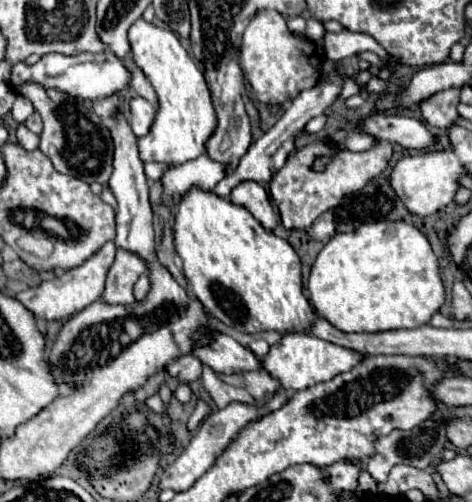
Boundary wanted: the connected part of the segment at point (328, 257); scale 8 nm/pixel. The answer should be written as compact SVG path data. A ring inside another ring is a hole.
M405 221L365 223L351 233L331 237L311 267L307 289L311 293L311 305L317 315L327 319L343 333L415 329L427 325L431 315L445 303L445 289L439 275L437 257L433 255L427 237Z

